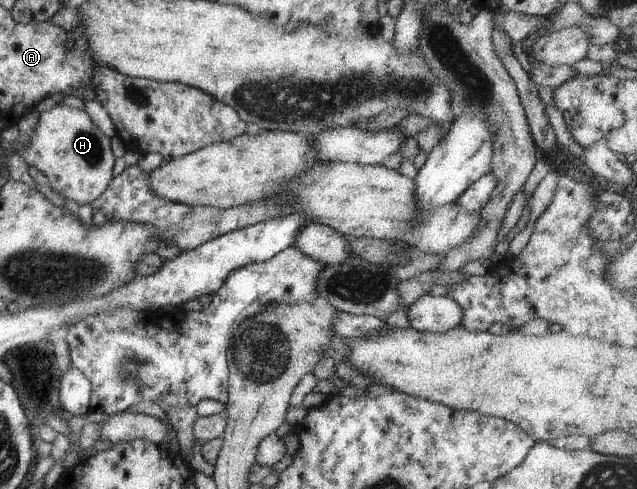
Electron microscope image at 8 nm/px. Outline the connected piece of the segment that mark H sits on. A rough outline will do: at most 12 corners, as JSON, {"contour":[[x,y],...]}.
{"contour":[[84,110],[39,115],[18,153],[60,196],[112,181],[110,138]]}

